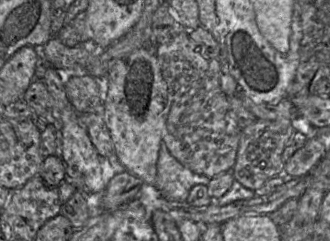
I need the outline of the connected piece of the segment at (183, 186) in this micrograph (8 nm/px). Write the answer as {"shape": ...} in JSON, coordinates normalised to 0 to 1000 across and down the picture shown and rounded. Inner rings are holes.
{"shape":[[[491,585],[473,685],[470,776],[509,834],[561,838],[576,784],[597,763],[624,768],[636,739],[600,726],[530,660]]]}

